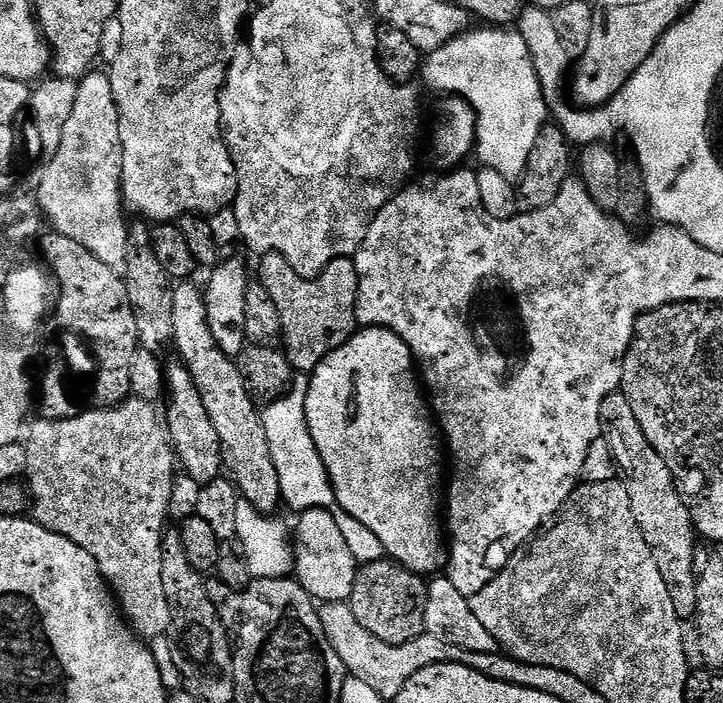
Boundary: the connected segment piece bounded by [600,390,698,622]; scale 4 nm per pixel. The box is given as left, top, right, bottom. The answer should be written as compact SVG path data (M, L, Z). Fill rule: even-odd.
M623 391L612 392L602 402L600 418L605 425L612 424L610 439L612 448L616 451L616 462L622 473L624 489L630 494L630 510L634 510L642 538L646 538L646 546L650 546L654 554L662 582L666 582L666 590L670 590L674 610L678 610L681 621L691 621L696 614L694 562L698 533L692 524L690 510L686 510L666 462L662 462L658 450L654 450L646 434L642 434L642 426L638 426L638 418L634 418L634 410L630 402L626 402Z

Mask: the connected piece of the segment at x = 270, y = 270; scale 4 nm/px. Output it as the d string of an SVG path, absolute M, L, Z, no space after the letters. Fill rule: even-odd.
M265 252L259 257L258 282L266 286L278 314L282 314L282 351L300 374L311 374L334 350L338 350L358 331L356 299L358 298L358 270L352 258L335 260L321 276L313 280L299 276L277 252Z

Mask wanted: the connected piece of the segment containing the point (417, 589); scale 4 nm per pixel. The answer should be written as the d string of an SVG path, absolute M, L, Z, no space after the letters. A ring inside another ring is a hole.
M391 558L363 565L356 573L351 605L354 618L382 642L401 644L424 635L426 622L426 594L428 585L425 577L404 568Z

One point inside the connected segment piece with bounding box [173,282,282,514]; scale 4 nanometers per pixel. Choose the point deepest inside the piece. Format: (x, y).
(239, 421)

